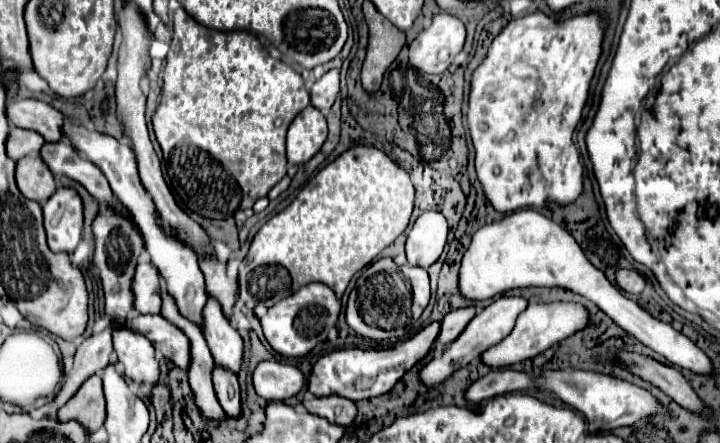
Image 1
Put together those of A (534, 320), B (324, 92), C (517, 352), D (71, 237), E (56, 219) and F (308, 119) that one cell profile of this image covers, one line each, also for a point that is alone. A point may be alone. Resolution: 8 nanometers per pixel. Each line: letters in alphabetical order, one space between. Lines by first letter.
A C
B
D E
F

